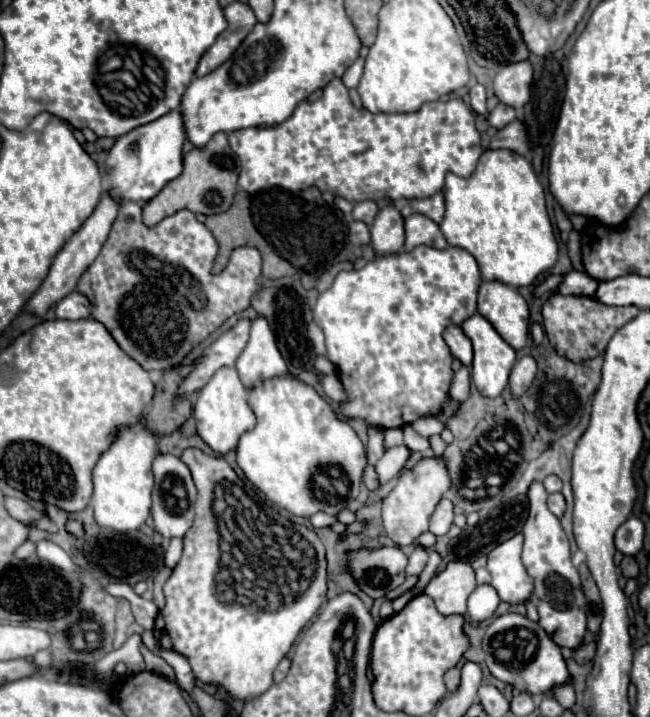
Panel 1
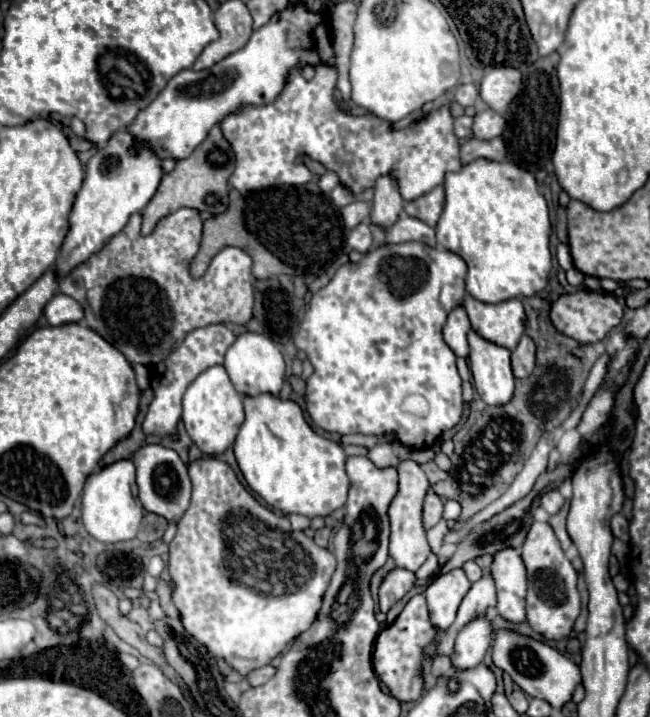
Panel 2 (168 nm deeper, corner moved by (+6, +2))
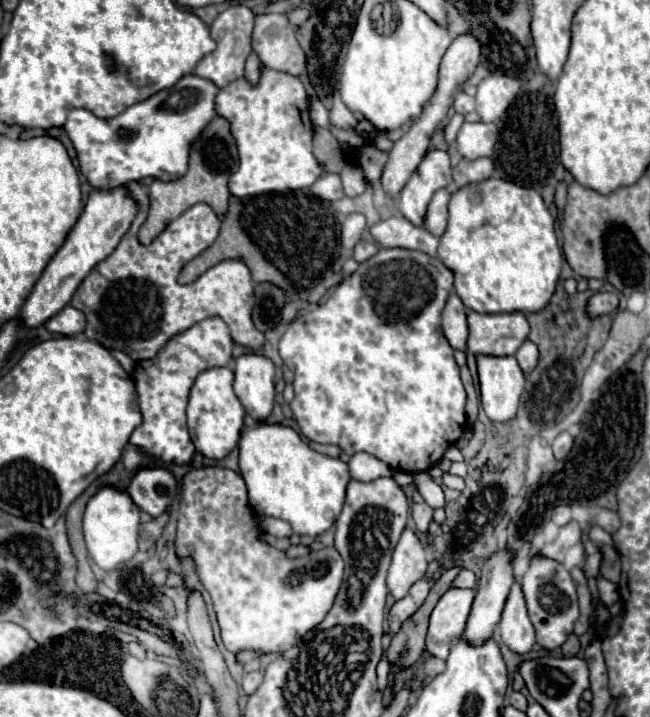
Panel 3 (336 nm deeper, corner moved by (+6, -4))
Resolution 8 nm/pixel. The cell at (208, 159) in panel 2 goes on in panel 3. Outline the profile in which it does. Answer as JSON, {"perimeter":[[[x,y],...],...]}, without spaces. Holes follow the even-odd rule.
{"perimeter":[[[214,116],[190,146],[190,162],[188,162],[186,176],[174,182],[154,180],[152,186],[148,188],[150,212],[146,222],[140,228],[140,234],[138,234],[140,242],[150,244],[174,218],[178,218],[182,212],[186,212],[190,206],[198,202],[208,204],[216,214],[224,214],[228,210],[228,198],[230,198],[228,178],[236,168],[238,168],[238,150],[236,150],[234,136],[230,132],[230,124],[222,116]]]}

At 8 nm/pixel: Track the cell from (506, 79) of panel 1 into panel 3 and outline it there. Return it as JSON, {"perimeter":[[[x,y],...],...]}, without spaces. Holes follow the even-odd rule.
{"perimeter":[[[504,74],[488,76],[478,84],[476,92],[476,112],[480,114],[482,122],[496,122],[500,120],[512,100],[520,90],[518,80],[512,80]]]}

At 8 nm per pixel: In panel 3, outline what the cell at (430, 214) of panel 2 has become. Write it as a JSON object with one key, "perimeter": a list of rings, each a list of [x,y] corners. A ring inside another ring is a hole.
{"perimeter":[[[440,188],[428,206],[426,212],[426,220],[424,220],[424,228],[428,228],[428,232],[432,232],[434,236],[442,236],[446,230],[446,222],[448,222],[448,202],[450,202],[450,190],[448,188]]]}

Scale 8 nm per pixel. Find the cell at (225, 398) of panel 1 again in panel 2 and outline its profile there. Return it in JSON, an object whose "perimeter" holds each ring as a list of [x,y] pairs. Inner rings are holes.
{"perimeter":[[[212,366],[204,370],[204,374],[200,374],[188,386],[184,394],[182,422],[194,444],[206,454],[218,456],[234,444],[236,434],[244,422],[244,408],[242,408],[242,394],[236,392],[236,388],[232,386],[224,366]]]}

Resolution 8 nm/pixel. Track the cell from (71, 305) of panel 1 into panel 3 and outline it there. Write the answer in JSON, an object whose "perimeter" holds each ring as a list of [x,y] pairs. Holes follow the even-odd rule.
{"perimeter":[[[64,306],[56,316],[52,316],[46,324],[44,324],[50,332],[58,332],[58,334],[66,334],[66,336],[74,336],[74,334],[82,334],[86,328],[86,318],[80,310],[76,310],[74,306]]]}

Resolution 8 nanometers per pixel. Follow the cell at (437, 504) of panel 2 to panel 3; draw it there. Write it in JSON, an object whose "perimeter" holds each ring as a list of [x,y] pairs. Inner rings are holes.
{"perimeter":[[[424,502],[412,506],[412,520],[416,524],[416,532],[426,532],[428,524],[432,522],[432,508]]]}

